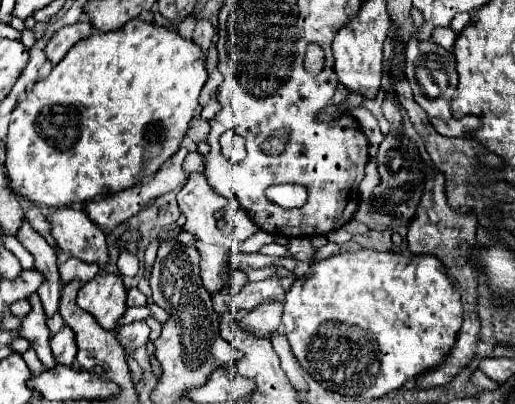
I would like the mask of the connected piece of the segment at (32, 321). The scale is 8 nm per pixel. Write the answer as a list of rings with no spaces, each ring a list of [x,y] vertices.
[[[37,294],[27,298],[31,304],[31,312],[23,318],[23,326],[21,326],[21,336],[31,340],[33,350],[37,352],[39,360],[43,362],[45,368],[55,368],[57,362],[53,360],[51,348],[49,348],[49,328],[45,324],[45,314],[43,314],[43,306]]]

